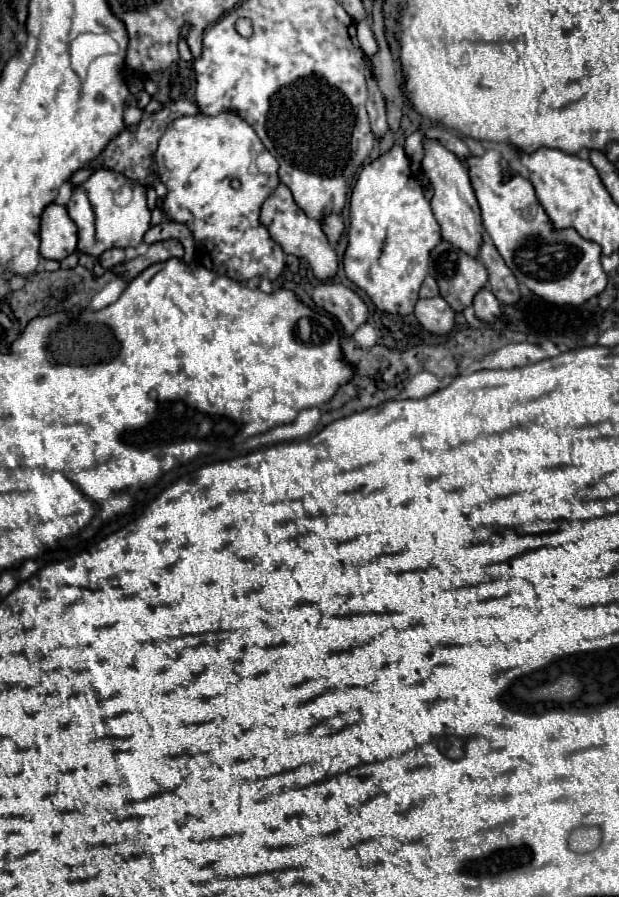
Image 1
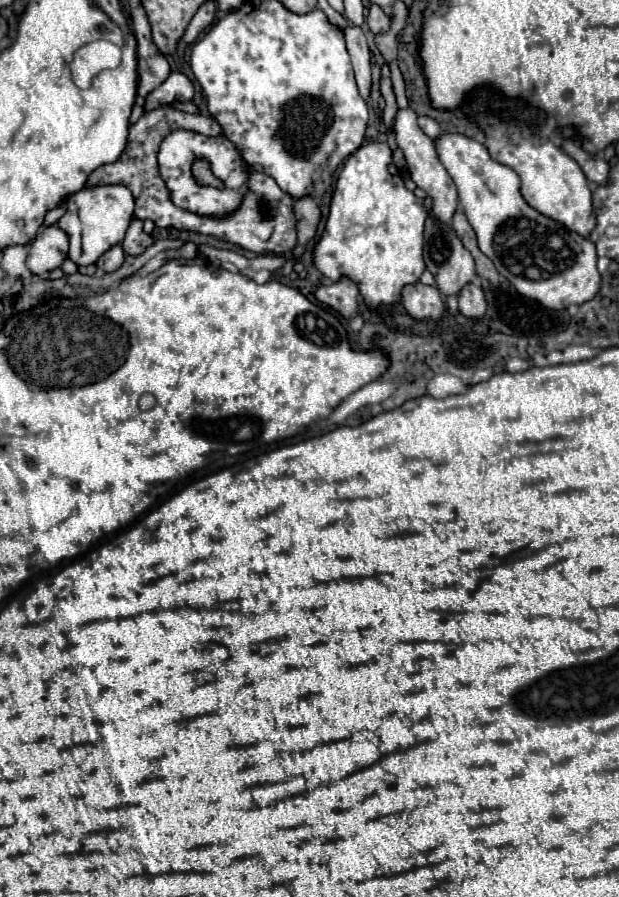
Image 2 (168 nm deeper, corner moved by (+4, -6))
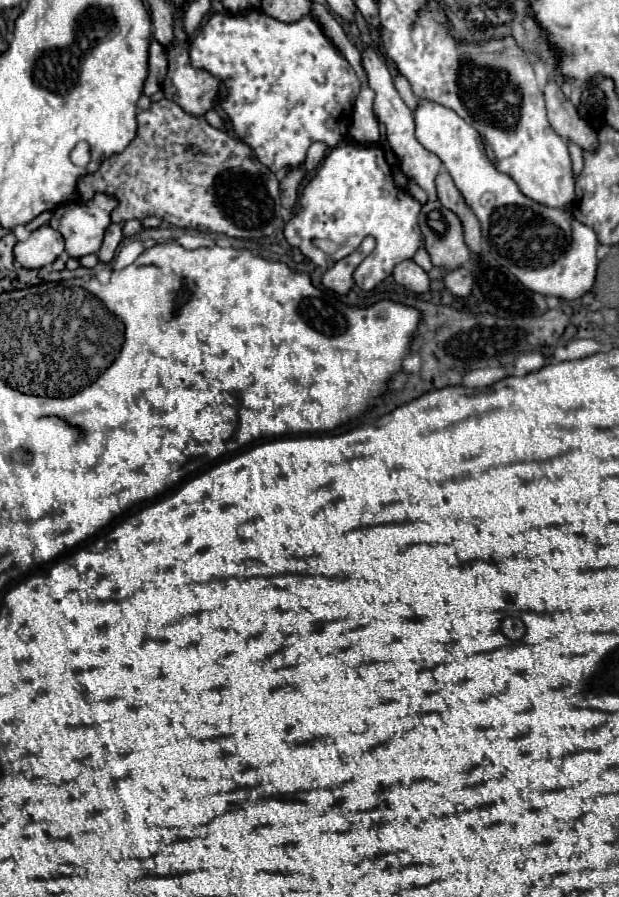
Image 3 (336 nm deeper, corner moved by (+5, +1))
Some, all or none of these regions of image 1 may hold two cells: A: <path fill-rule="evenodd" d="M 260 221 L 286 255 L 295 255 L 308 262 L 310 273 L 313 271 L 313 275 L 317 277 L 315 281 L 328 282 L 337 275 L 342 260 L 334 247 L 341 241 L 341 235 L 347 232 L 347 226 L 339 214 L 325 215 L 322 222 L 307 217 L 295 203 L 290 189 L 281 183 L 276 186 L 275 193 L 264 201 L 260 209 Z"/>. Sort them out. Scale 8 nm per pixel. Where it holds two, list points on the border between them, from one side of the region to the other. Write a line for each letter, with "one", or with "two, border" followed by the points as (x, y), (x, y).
A: two, border (320, 222), (319, 225), (323, 234), (334, 246)

